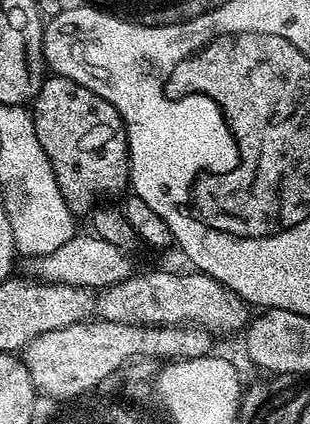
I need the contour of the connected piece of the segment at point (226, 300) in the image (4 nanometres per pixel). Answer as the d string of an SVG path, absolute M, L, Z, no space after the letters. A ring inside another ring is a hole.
M157 268L151 274L131 273L129 277L113 283L111 286L99 289L98 296L98 314L97 317L104 322L119 322L129 326L144 326L153 324L193 324L206 327L212 330L238 330L247 325L246 318L247 303L243 302L234 291L228 289L223 283L210 278L207 274L201 272L183 272L181 274L171 274L165 268Z

